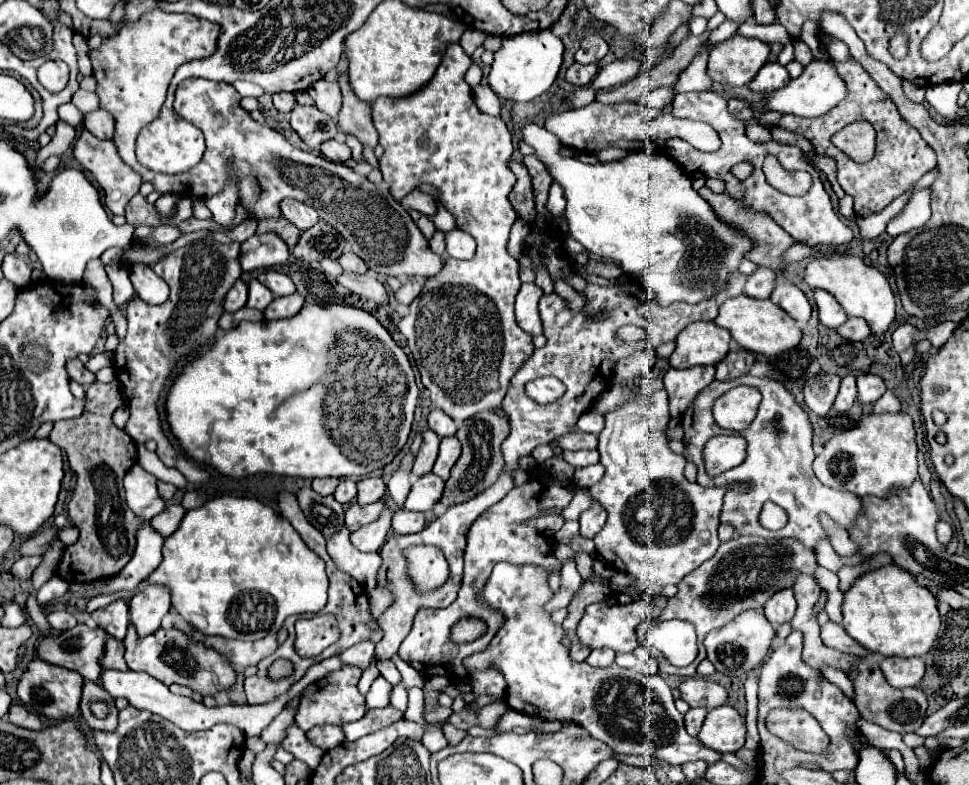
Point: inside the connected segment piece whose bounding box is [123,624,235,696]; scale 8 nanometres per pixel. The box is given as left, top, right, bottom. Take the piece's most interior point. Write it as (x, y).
(174, 657)

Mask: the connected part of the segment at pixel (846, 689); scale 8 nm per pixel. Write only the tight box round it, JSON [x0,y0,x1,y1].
[822,665,854,700]

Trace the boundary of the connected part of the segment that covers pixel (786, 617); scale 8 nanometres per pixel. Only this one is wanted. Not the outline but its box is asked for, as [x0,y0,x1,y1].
[763,588,795,626]

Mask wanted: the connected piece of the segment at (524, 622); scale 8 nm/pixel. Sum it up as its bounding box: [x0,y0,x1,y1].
[463,562,721,766]

